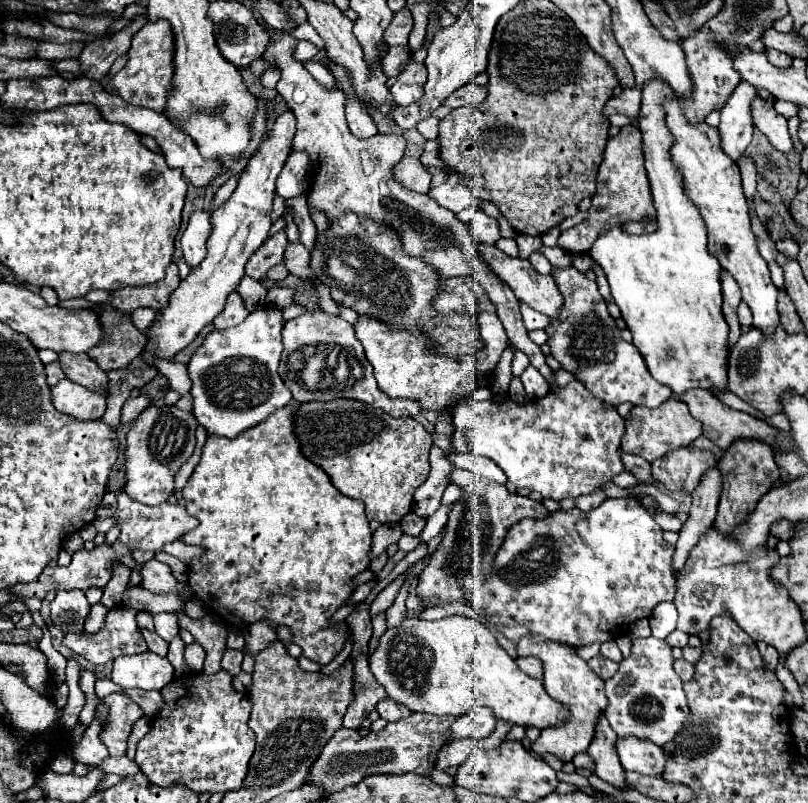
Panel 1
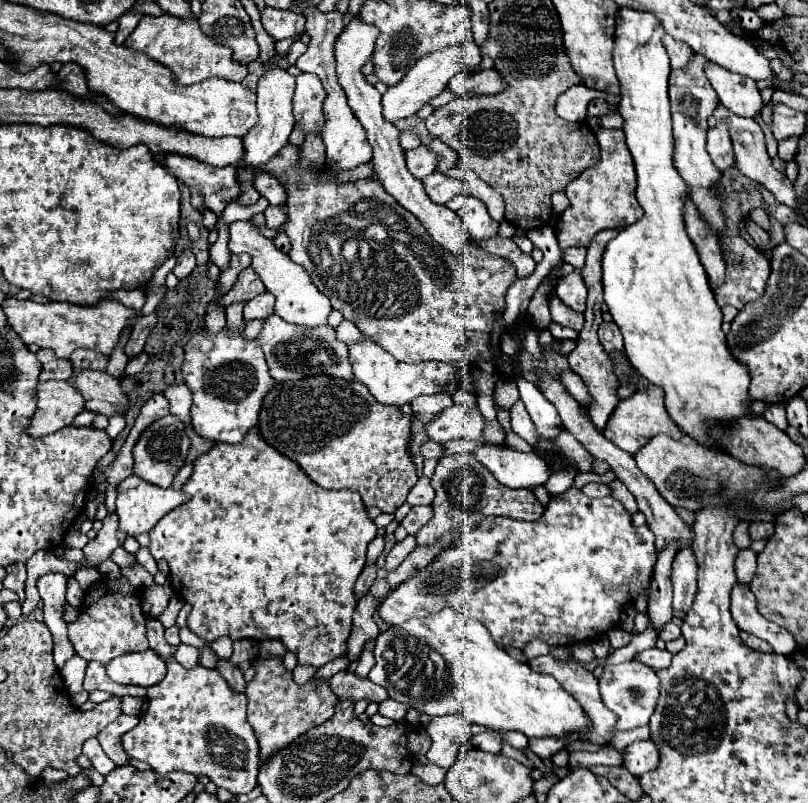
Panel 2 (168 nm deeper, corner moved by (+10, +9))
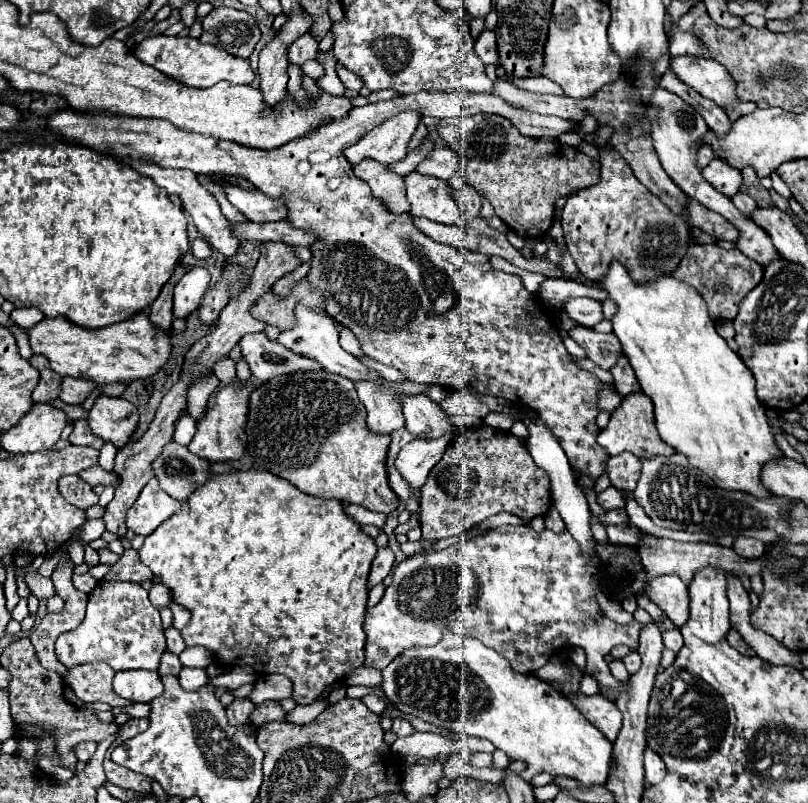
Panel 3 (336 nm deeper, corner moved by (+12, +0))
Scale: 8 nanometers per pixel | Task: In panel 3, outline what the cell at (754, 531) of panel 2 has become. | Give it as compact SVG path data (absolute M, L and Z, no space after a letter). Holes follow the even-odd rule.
M738 536L734 540L734 552L744 556L744 558L760 558L764 552L766 552L766 546L764 542L756 540L756 538L744 538L744 536Z

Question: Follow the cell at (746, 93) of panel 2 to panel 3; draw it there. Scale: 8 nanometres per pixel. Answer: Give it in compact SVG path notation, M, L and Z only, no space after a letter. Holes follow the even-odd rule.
M674 56L670 68L678 80L684 80L684 84L696 88L696 92L722 108L740 102L736 98L736 82L716 60L704 60L704 56Z

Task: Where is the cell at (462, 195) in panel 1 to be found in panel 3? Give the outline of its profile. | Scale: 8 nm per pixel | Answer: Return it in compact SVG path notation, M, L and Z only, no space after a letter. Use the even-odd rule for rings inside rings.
M418 172L408 174L404 180L412 216L424 216L440 224L456 224L462 218L462 208L450 194L448 182Z

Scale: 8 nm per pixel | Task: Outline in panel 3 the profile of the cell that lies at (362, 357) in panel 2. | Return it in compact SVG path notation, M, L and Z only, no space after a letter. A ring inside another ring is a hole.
M356 382L358 398L366 406L366 426L374 434L392 434L398 428L404 428L404 414L400 412L398 404L398 392L404 394L424 394L428 386L414 384L414 382L402 382L392 384L386 382L386 390L378 390L374 382Z

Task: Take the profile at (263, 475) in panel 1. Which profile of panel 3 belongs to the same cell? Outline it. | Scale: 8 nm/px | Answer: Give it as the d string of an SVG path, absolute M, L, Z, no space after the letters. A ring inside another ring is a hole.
M248 470L248 472L234 472L234 474L220 474L212 478L208 484L198 488L188 498L190 514L176 514L170 516L152 536L148 536L138 550L142 564L146 564L162 584L172 592L172 600L190 610L192 618L182 628L182 636L186 646L204 646L208 648L222 666L252 666L258 674L284 674L292 682L292 698L296 704L312 704L326 686L334 684L336 680L346 678L348 672L364 664L364 616L368 604L368 574L370 564L376 556L376 544L370 536L366 536L360 526L344 512L340 500L326 500L326 498L312 498L300 490L296 490L286 480L272 476L270 472Z

